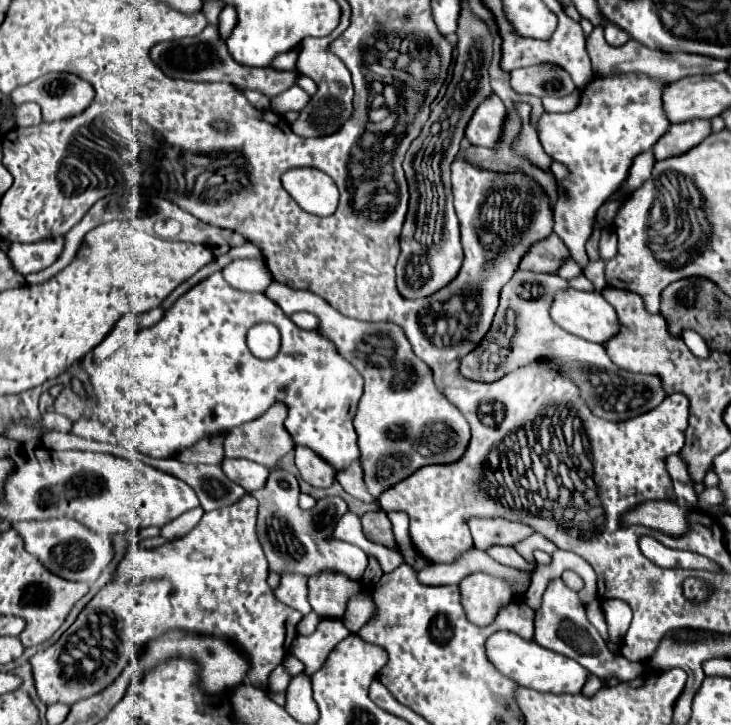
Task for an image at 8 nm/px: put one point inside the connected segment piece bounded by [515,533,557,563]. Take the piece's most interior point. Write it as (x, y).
(526, 547)

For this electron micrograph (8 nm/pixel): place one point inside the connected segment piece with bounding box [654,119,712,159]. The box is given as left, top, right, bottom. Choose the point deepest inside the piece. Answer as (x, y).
(679, 138)

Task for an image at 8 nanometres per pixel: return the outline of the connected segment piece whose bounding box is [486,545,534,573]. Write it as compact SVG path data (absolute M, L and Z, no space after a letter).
M492 545L492 547L486 549L486 553L488 553L492 559L496 559L498 563L502 563L502 565L516 567L516 569L524 569L524 571L528 571L528 573L534 571L534 565L528 565L528 563L526 563L526 561L524 561L516 551L514 551L514 547Z

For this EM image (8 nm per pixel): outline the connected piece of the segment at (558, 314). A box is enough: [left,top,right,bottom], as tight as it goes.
[550,287,618,343]

